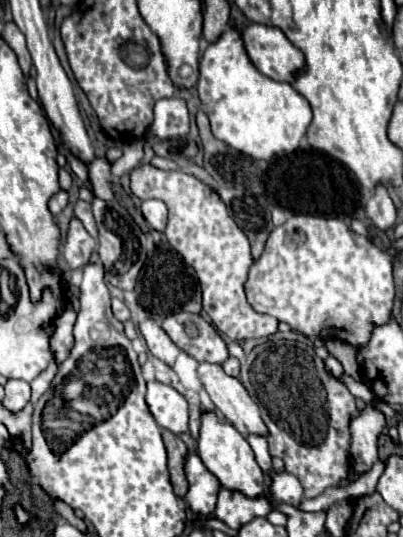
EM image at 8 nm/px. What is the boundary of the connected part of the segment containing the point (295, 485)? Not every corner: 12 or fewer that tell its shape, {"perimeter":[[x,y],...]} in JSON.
{"perimeter":[[285,472],[273,474],[271,492],[279,502],[299,506],[301,482]]}

